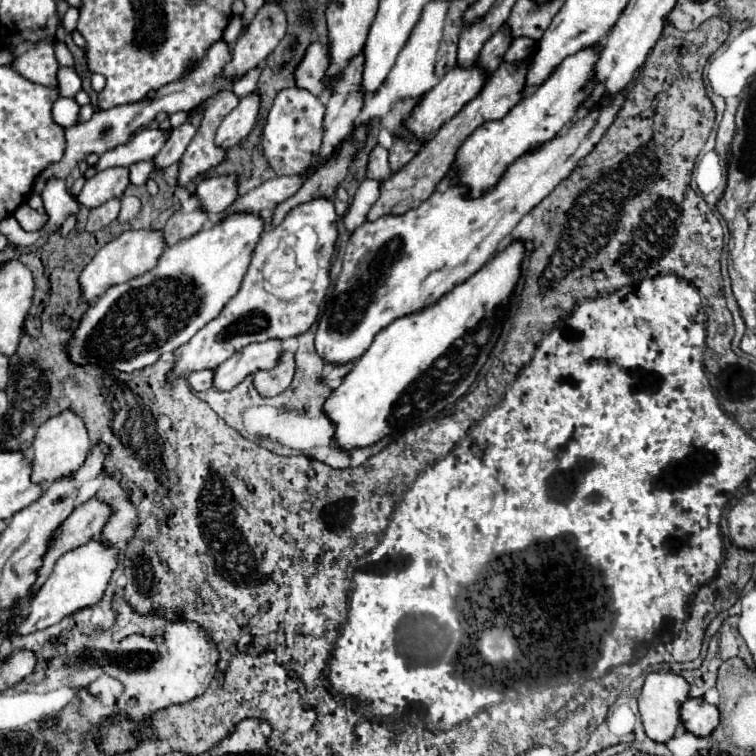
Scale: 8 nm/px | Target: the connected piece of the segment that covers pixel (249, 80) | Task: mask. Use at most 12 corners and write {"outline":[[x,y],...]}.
{"outline":[[265,62],[249,70],[237,84],[233,92],[239,98],[251,94],[257,86],[257,78],[265,68]]}

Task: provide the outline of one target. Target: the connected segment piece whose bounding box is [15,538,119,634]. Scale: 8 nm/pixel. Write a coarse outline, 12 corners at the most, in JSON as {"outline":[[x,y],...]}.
{"outline":[[91,538],[61,556],[15,632],[43,630],[107,590],[113,544]]}

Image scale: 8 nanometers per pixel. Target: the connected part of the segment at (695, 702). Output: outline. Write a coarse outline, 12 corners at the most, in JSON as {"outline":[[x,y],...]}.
{"outline":[[703,698],[681,704],[687,732],[709,736],[719,724],[719,710]]}

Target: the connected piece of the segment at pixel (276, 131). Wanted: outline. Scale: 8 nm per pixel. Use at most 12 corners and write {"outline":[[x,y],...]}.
{"outline":[[281,90],[263,130],[267,164],[305,174],[321,150],[325,104]]}

